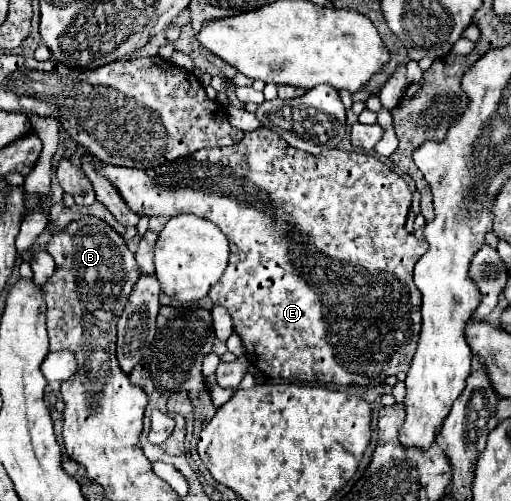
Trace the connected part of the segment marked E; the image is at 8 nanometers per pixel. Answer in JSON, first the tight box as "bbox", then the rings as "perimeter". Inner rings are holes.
{"bbox":[99,127,429,387],"perimeter":[[[259,127],[253,133],[245,133],[245,137],[231,147],[209,147],[199,149],[197,153],[189,157],[181,157],[173,163],[161,165],[157,169],[125,169],[125,167],[113,167],[113,165],[99,165],[99,175],[109,179],[113,187],[117,187],[121,199],[129,205],[129,209],[137,215],[147,217],[175,217],[183,213],[193,213],[199,217],[205,217],[213,221],[229,239],[229,265],[223,273],[223,277],[217,281],[217,285],[211,289],[209,297],[215,305],[221,305],[229,311],[233,319],[235,333],[243,339],[245,357],[253,367],[257,367],[267,379],[297,379],[297,381],[321,381],[321,383],[333,383],[341,387],[365,387],[365,385],[381,385],[387,377],[405,373],[411,365],[411,359],[415,355],[417,347],[417,335],[421,331],[421,293],[417,291],[413,283],[413,267],[419,259],[419,253],[425,253],[429,245],[423,239],[417,239],[415,235],[409,235],[405,231],[405,219],[407,211],[411,207],[411,189],[399,177],[393,169],[389,169],[383,161],[377,157],[369,157],[357,151],[339,151],[331,149],[321,155],[311,155],[305,151],[297,151],[285,143],[275,131],[267,127]],[[295,245],[301,245],[301,263],[297,263]]]}

